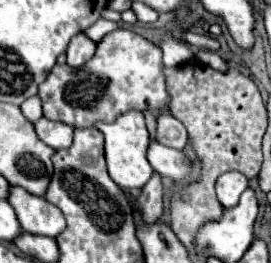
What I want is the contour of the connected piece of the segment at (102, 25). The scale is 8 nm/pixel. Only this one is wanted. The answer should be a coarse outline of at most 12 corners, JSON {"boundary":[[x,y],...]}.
{"boundary":[[100,18],[86,30],[94,42],[118,28],[116,22]]}

